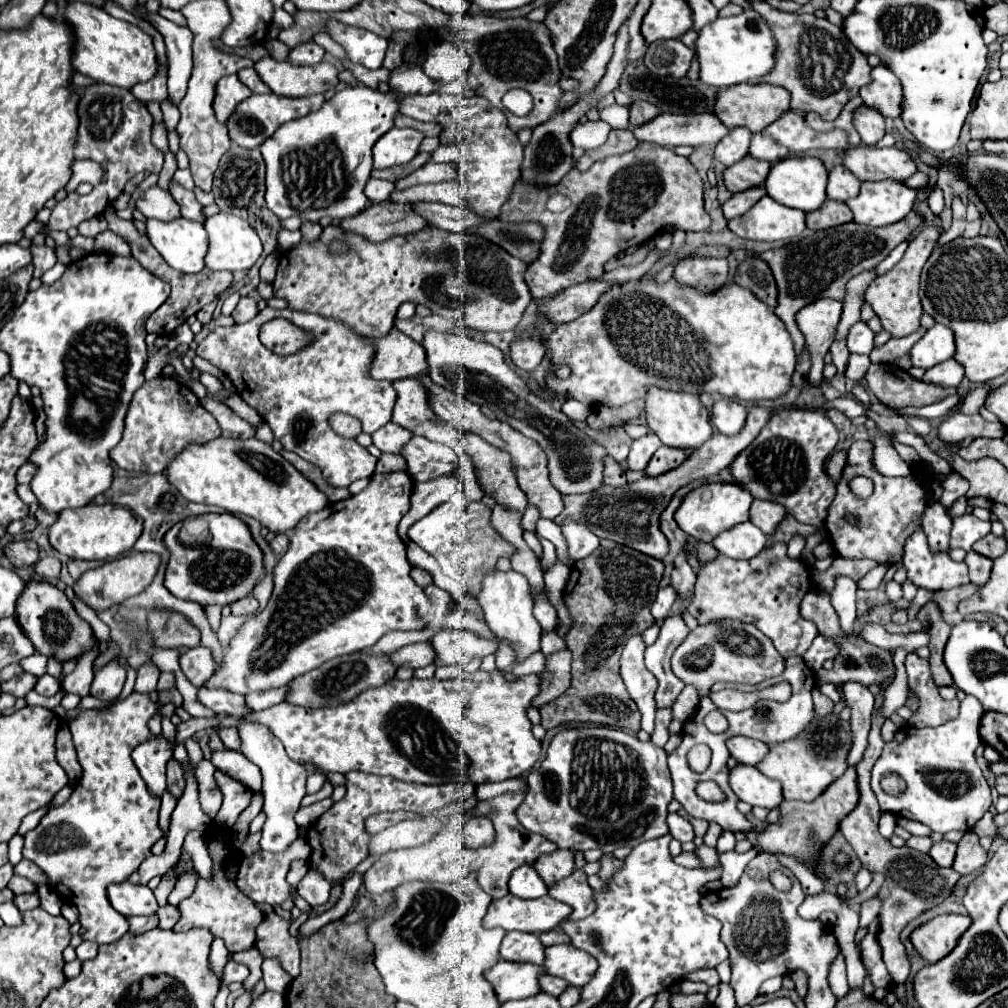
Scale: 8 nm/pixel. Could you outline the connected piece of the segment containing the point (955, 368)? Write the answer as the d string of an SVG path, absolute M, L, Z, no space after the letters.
M948 359L940 365L930 367L922 379L926 383L934 383L940 387L958 387L962 377L964 377L964 367L960 363L956 363L954 359Z

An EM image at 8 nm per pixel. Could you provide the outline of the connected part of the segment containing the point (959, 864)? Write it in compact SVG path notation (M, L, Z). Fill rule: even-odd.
M966 831L958 843L958 853L952 869L958 871L960 875L968 875L982 869L986 861L988 861L988 853L980 847L978 835L974 831Z

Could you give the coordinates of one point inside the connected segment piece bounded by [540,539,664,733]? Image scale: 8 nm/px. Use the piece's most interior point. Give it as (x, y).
(615, 585)

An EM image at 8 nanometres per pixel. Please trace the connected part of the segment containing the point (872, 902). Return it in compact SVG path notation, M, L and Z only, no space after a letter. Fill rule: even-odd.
M872 898L861 905L859 928L869 926L879 915L882 903L878 898Z

